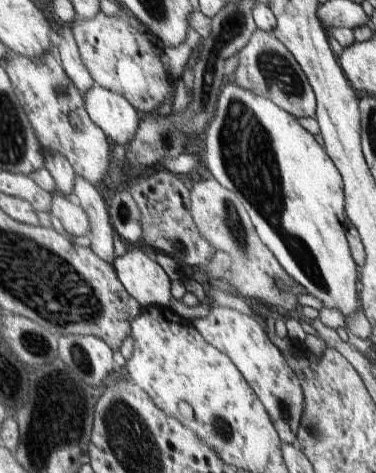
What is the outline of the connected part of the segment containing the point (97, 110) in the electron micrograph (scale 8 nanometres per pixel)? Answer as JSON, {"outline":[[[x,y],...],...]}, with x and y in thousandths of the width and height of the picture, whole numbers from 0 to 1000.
{"outline":[[[253,178],[221,207],[234,245],[282,281],[287,296],[301,307],[343,304],[380,245],[330,201]]]}

